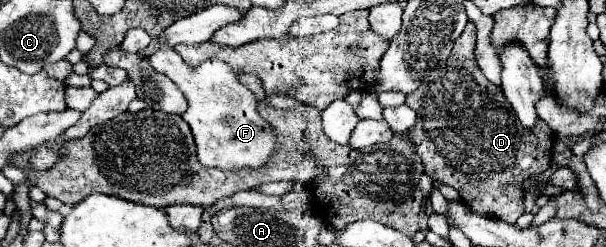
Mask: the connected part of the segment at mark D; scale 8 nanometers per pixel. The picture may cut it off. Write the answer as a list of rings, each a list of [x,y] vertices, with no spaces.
[[[469,21],[465,31],[455,41],[455,47],[445,65],[439,65],[427,75],[427,83],[407,97],[407,105],[417,111],[417,121],[403,135],[413,141],[417,155],[425,165],[425,173],[459,191],[461,199],[479,215],[517,221],[523,213],[523,181],[531,173],[543,173],[551,163],[553,131],[545,121],[537,121],[533,129],[525,129],[513,113],[503,91],[485,79],[475,59],[475,25]]]

